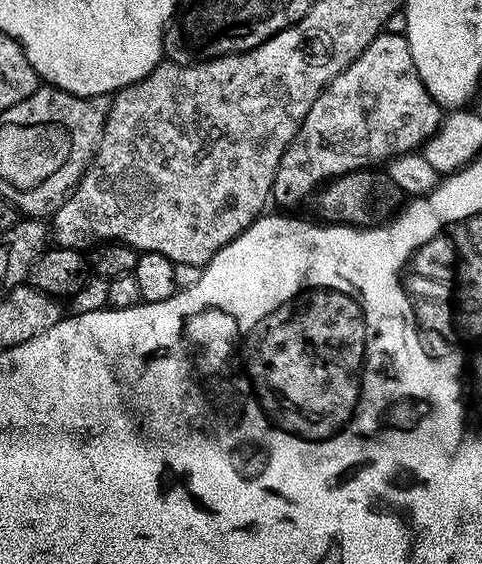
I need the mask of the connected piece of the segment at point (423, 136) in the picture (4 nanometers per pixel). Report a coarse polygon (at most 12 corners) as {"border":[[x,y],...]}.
{"border":[[406,34],[313,101],[271,190],[297,206],[418,152],[444,112]]}

